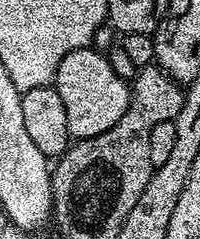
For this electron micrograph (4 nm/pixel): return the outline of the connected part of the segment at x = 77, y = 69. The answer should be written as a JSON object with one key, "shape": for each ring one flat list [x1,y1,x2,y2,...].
{"shape":[[92,47,78,51,70,51,62,59,56,72,54,88,62,95,62,103,66,106,66,127,72,139,102,135,102,131,110,131,128,106,129,82,118,79,114,75,114,67,110,67,107,56]]}

